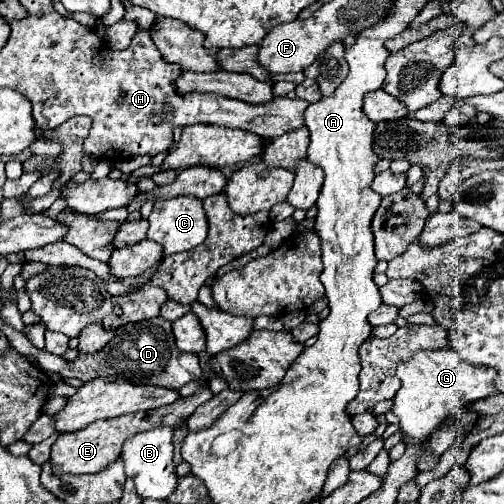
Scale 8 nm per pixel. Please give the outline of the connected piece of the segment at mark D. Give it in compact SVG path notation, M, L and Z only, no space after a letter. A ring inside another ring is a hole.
M161 316L151 320L141 320L137 324L125 324L115 330L113 340L101 348L95 354L83 354L79 352L75 360L67 362L63 370L59 370L61 378L79 378L83 382L89 382L97 376L109 378L109 380L127 380L131 384L151 384L161 388L181 388L191 380L201 378L201 366L199 358L195 354L179 352L175 346L175 336L171 332L171 322L163 320Z

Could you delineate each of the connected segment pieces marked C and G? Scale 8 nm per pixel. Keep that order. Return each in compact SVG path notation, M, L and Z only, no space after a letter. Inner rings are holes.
M177 196L173 200L153 200L153 212L147 218L149 232L147 238L163 246L163 254L177 254L191 248L197 248L207 238L207 216L203 202L195 196Z
M451 348L421 350L413 354L411 360L401 362L397 366L397 376L401 380L401 390L393 398L393 412L399 416L401 432L417 440L429 436L435 426L449 414L457 412L457 408L495 394L495 370L487 366L473 366L461 360Z

